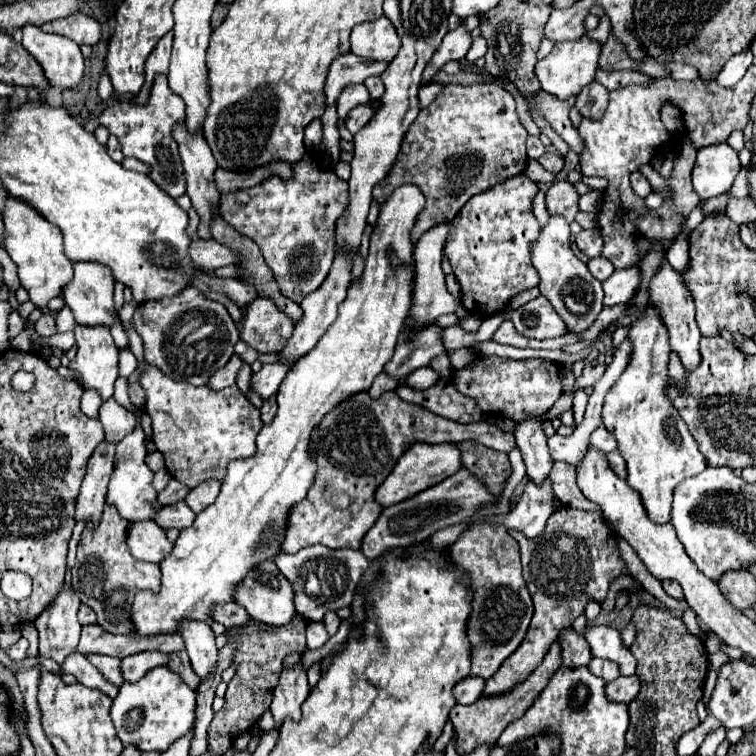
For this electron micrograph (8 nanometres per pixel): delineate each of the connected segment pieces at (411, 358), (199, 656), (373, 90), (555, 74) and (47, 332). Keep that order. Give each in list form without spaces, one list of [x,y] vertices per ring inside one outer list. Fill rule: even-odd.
[[[435,324],[421,330],[401,332],[395,356],[385,364],[385,372],[393,378],[401,378],[421,366],[427,366],[431,358],[445,352],[439,332],[441,328]]]
[[[187,620],[179,624],[181,624],[179,634],[185,640],[185,648],[191,658],[191,666],[195,674],[201,680],[205,680],[211,668],[217,664],[217,656],[219,656],[219,650],[215,648],[213,630],[207,622],[199,622],[199,620]]]
[[[371,76],[369,80],[365,80],[365,86],[367,86],[369,94],[371,94],[371,100],[379,100],[383,96],[383,92],[385,92],[385,84],[383,84],[383,80],[379,76]]]
[[[583,36],[581,40],[575,40],[575,42],[557,42],[555,48],[551,50],[551,54],[537,62],[535,74],[537,74],[543,90],[549,90],[549,94],[557,96],[559,100],[567,100],[571,96],[577,96],[583,86],[587,86],[595,80],[599,52],[601,52],[599,42],[593,42],[587,36]]]
[[[45,312],[35,324],[35,331],[39,336],[55,336],[55,312]]]

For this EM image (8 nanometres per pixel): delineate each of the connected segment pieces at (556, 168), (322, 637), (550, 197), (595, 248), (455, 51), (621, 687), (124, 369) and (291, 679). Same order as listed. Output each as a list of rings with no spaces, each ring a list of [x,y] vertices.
[[[543,154],[543,156],[539,156],[537,160],[539,160],[539,164],[541,164],[545,170],[549,170],[549,172],[553,172],[553,174],[559,174],[559,172],[563,170],[563,164],[565,164],[563,156],[557,156],[557,154]]]
[[[309,622],[307,626],[307,648],[321,648],[325,642],[329,640],[329,636],[325,634],[325,626],[321,626],[321,622]]]
[[[563,180],[563,182],[553,182],[547,190],[547,212],[551,216],[563,216],[569,224],[573,222],[575,214],[579,212],[577,202],[579,202],[579,194],[573,188],[571,182]]]
[[[581,230],[575,238],[575,244],[579,246],[579,250],[589,256],[589,258],[595,258],[595,256],[601,256],[601,246],[603,246],[603,240],[601,240],[601,234],[599,230]]]
[[[463,20],[459,22],[459,26],[451,32],[445,34],[443,44],[437,48],[437,52],[433,54],[433,58],[429,60],[429,66],[425,68],[425,74],[421,78],[421,86],[427,86],[433,82],[433,76],[443,68],[443,64],[451,62],[451,60],[461,60],[465,58],[467,50],[471,48],[471,32],[465,30]]]
[[[619,676],[615,678],[613,682],[607,682],[605,684],[605,694],[607,694],[607,700],[611,702],[623,702],[623,704],[629,704],[637,692],[639,692],[639,678],[637,676]]]
[[[121,350],[121,354],[119,354],[119,374],[129,378],[135,368],[137,368],[137,360],[135,360],[133,352],[131,350]]]
[[[301,662],[291,668],[283,668],[279,674],[279,682],[273,688],[271,700],[271,714],[275,718],[275,726],[279,726],[287,716],[299,720],[301,704],[305,702],[309,692],[311,688],[307,684],[307,672]]]

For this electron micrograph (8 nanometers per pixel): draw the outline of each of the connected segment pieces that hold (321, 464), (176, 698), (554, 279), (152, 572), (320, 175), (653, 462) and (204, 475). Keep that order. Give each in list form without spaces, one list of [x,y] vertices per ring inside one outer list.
[[[393,390],[383,392],[379,398],[371,398],[369,392],[357,392],[343,402],[339,402],[331,412],[325,414],[325,418],[315,426],[309,438],[309,456],[317,464],[315,472],[315,482],[309,488],[307,496],[295,504],[289,512],[287,518],[287,530],[285,530],[285,540],[281,544],[283,554],[295,554],[305,546],[313,544],[323,544],[329,548],[361,548],[361,540],[365,532],[375,524],[379,518],[383,506],[375,502],[373,494],[377,486],[389,476],[393,466],[397,464],[399,456],[415,442],[427,442],[427,444],[441,444],[441,442],[459,442],[463,438],[473,438],[475,442],[481,442],[493,450],[509,454],[517,444],[515,436],[511,432],[501,430],[495,424],[489,424],[485,420],[481,422],[471,422],[471,424],[461,424],[447,420],[443,416],[437,416],[429,410],[425,410],[419,404],[411,404],[401,400]]]
[[[157,666],[149,670],[135,684],[123,684],[119,696],[111,706],[111,720],[123,746],[135,746],[137,750],[165,752],[175,740],[193,730],[195,724],[195,692],[177,678],[169,668]]]
[[[549,218],[549,224],[541,228],[537,242],[533,244],[533,266],[541,278],[539,290],[553,304],[555,312],[565,322],[569,334],[585,332],[603,310],[603,288],[601,282],[591,276],[587,264],[581,262],[569,242],[569,224],[563,218]]]
[[[105,506],[103,518],[101,522],[89,530],[89,526],[85,526],[81,540],[77,544],[77,564],[71,570],[73,574],[73,590],[77,592],[79,600],[83,604],[87,604],[95,614],[97,614],[97,624],[111,634],[133,634],[133,620],[131,620],[131,602],[133,602],[133,594],[137,590],[151,590],[153,594],[159,592],[161,586],[161,572],[157,564],[147,564],[147,562],[137,562],[131,554],[129,548],[125,546],[125,526],[129,522],[125,522],[117,510],[113,510],[113,506]]]
[[[303,160],[295,164],[295,176],[289,182],[269,178],[247,192],[247,204],[237,204],[233,194],[223,194],[219,214],[231,228],[259,246],[281,294],[301,304],[301,298],[317,290],[329,274],[335,258],[335,226],[349,204],[349,186],[335,172],[317,170],[313,162]]]
[[[653,304],[647,306],[645,316],[631,322],[627,338],[631,342],[629,364],[605,396],[603,424],[617,438],[619,452],[627,462],[629,486],[641,494],[649,518],[665,524],[669,522],[673,488],[681,480],[701,474],[701,470],[707,468],[707,462],[681,414],[667,396],[671,384],[667,374],[671,356],[669,330]]]
[[[145,366],[139,384],[147,392],[145,410],[153,420],[153,442],[165,458],[167,472],[189,490],[205,480],[223,482],[229,462],[249,458],[257,452],[255,436],[263,428],[263,422],[259,410],[237,384],[215,392],[175,382],[153,366]]]

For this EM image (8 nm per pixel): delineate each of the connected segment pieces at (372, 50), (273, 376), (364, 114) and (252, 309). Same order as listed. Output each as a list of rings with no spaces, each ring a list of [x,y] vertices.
[[[387,16],[357,24],[351,32],[351,52],[367,60],[391,62],[401,48],[401,40]]]
[[[281,362],[263,364],[263,368],[257,374],[253,374],[253,390],[261,398],[269,398],[271,394],[275,394],[279,390],[287,372],[289,372],[289,366],[285,366]]]
[[[361,104],[357,108],[353,108],[347,118],[345,118],[345,128],[355,136],[371,118],[373,118],[373,108],[369,104]]]
[[[255,298],[245,308],[245,320],[239,338],[255,348],[259,354],[271,354],[285,348],[293,334],[293,322],[269,302],[269,298]]]

